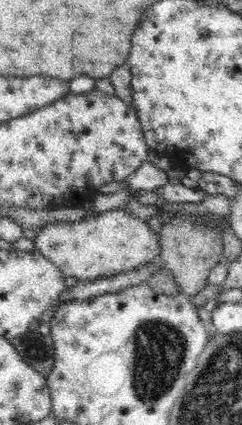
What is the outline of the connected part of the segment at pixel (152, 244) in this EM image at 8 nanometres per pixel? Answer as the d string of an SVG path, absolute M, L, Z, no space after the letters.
M122 209L104 211L88 220L72 222L54 222L47 227L41 227L37 232L30 234L34 242L35 249L61 270L65 277L75 277L79 281L103 278L111 275L118 275L127 270L143 266L149 261L153 261L160 255L162 246L160 238L149 226L146 220L126 212Z

